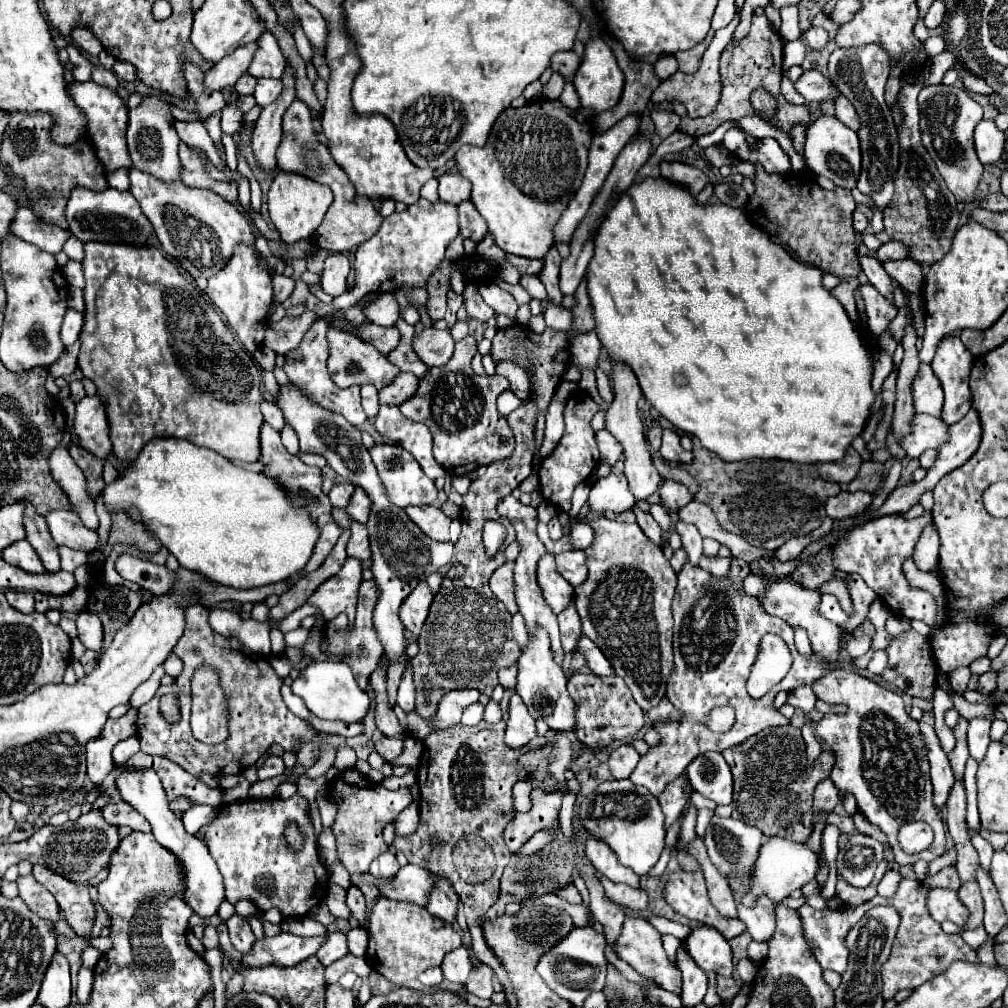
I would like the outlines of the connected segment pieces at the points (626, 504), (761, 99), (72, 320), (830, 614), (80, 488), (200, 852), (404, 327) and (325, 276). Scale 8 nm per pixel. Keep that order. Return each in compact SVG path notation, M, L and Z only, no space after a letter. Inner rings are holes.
M610 474L592 484L588 496L588 508L596 514L604 514L606 510L624 512L636 504L632 492L628 490L628 480L624 474Z
M756 90L756 92L752 94L752 104L754 104L754 108L756 108L764 118L770 118L772 112L774 112L774 108L776 108L776 102L774 102L764 90Z
M76 310L66 312L64 322L62 322L62 342L64 342L64 346L72 346L78 340L82 324L84 324L84 314L80 314Z
M822 594L822 602L820 602L820 612L824 618L832 620L838 626L844 626L848 622L848 614L840 608L836 596L832 594Z
M65 431L60 447L55 449L50 456L50 474L54 482L66 492L70 498L72 510L80 516L80 520L96 530L98 528L98 516L94 510L94 500L86 490L86 478L84 472L77 466L72 456L68 452L68 446L71 441L71 435Z
M118 766L118 770L120 770L120 774L116 774L116 788L118 788L122 800L132 804L152 824L152 834L156 836L156 840L182 860L184 872L186 872L184 900L194 908L194 912L198 916L202 916L202 918L214 916L218 912L220 902L224 900L224 884L222 884L222 876L218 872L216 862L210 858L208 846L202 840L198 840L194 834L188 834L184 830L182 818L178 818L170 810L168 798L164 794L164 786L154 770L140 770L140 768L132 768L132 766Z
M398 318L396 326L401 332L401 341L394 350L388 352L388 360L392 364L396 364L402 372L412 372L418 378L424 378L424 374L428 372L428 366L412 350L412 338L415 333L414 326L408 325L404 318Z
M330 254L324 262L322 272L322 290L330 296L344 294L348 290L346 278L350 272L350 260L346 254Z

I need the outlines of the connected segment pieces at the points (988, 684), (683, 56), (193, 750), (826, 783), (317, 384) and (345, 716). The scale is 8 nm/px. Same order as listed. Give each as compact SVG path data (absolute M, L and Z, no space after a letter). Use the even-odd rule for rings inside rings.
M986 672L986 674L982 674L982 676L978 678L978 688L976 688L976 692L988 696L988 694L994 690L994 686L996 686L996 672Z
M710 30L708 36L706 36L698 46L674 54L674 56L678 58L678 62L680 62L680 70L682 70L682 72L696 72L696 70L698 70L698 66L700 66L700 58L702 58L702 54L704 54L708 42L712 40L712 34L714 34L714 30Z
M190 606L186 610L186 630L178 644L174 646L174 654L184 662L184 670L178 676L178 680L172 686L160 686L156 696L144 704L138 710L138 736L142 750L146 754L164 756L178 766L182 766L186 772L194 774L196 778L202 772L210 772L212 776L226 776L226 774L238 774L246 766L256 764L258 758L270 748L270 744L280 744L284 750L292 752L296 744L306 744L316 738L316 730L306 720L294 716L288 706L284 704L280 696L282 678L272 670L268 660L262 654L256 654L236 638L224 638L216 634L208 626L208 608L204 606ZM200 664L212 664L216 674L220 676L220 686L226 694L228 702L228 720L230 720L230 738L226 738L222 744L208 746L202 742L196 742L190 728L190 682L192 674ZM164 694L176 694L180 696L180 722L168 722L160 710L160 696Z
M826 778L826 780L822 780L818 786L816 786L816 790L814 790L814 824L818 822L818 816L820 816L820 812L824 812L824 814L830 814L832 810L834 810L834 806L838 804L838 800L840 800L840 790L834 786L834 782L830 780L830 778Z
M316 320L314 326L308 330L308 334L304 336L304 340L300 342L300 346L292 352L286 354L286 364L284 364L284 372L288 374L290 382L294 386L298 386L302 392L306 392L306 396L320 404L322 408L330 410L330 412L336 412L336 414L342 414L352 426L360 428L366 420L366 414L360 406L360 388L358 386L350 386L346 390L338 388L328 370L326 370L326 358L328 358L328 346L326 346L326 330L328 330L328 322L326 320Z
M314 660L304 670L300 670L298 678L292 682L292 692L300 696L308 710L316 714L322 720L342 720L342 722L362 722L370 698L366 692L362 692L352 676L352 670L342 662L330 662L330 660Z

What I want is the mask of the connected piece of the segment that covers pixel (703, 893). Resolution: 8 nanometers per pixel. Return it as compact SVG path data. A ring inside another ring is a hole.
M678 870L670 874L664 886L666 902L682 916L714 926L726 940L740 936L746 926L740 918L724 918L710 902L704 876L700 872Z

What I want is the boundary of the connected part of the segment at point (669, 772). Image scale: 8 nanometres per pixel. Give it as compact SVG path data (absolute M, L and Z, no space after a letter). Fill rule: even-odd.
M732 560L732 568L726 578L718 578L718 590L716 578L702 570L700 566L684 564L684 568L678 574L678 586L676 586L676 600L674 604L678 608L672 608L674 612L674 668L668 678L666 696L674 704L676 710L684 714L684 720L662 720L654 724L654 730L660 734L660 742L656 746L650 746L646 754L640 756L638 766L634 768L630 780L634 784L646 786L652 796L660 796L664 792L664 786L672 782L672 778L678 778L686 766L700 754L714 750L722 752L730 746L736 746L744 742L746 738L758 734L760 730L768 726L786 726L790 724L788 718L780 714L780 710L774 708L774 696L780 690L794 690L802 684L812 684L822 674L822 662L816 656L804 658L794 648L794 636L792 628L776 616L770 616L762 610L758 600L754 596L746 596L742 592L742 580L748 576L750 568L744 560ZM706 594L712 598L718 598L718 608L708 608L706 622L694 622L692 612L696 602L700 602ZM764 634L778 634L788 644L794 664L790 672L786 674L786 682L780 682L762 698L752 698L746 692L746 678L750 674L750 666L756 658L758 642ZM718 706L732 706L735 711L735 722L730 732L712 732L706 726L708 714Z

